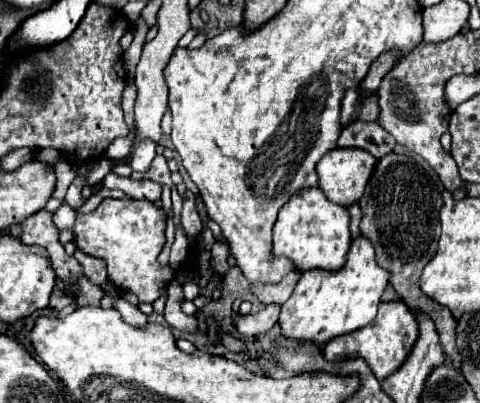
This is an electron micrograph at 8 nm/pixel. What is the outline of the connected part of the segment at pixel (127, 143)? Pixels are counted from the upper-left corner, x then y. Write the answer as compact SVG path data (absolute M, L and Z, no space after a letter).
M129 137L117 138L107 148L107 156L114 159L124 158L129 155L132 149L132 139Z

